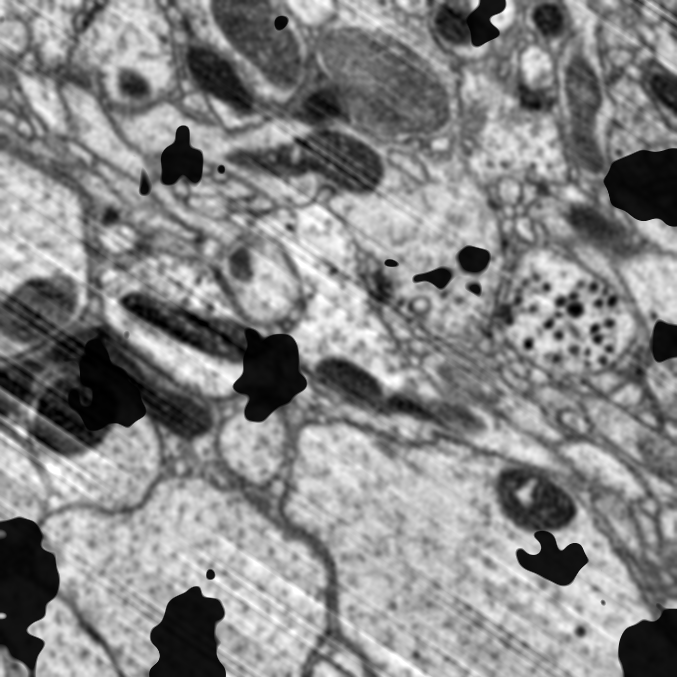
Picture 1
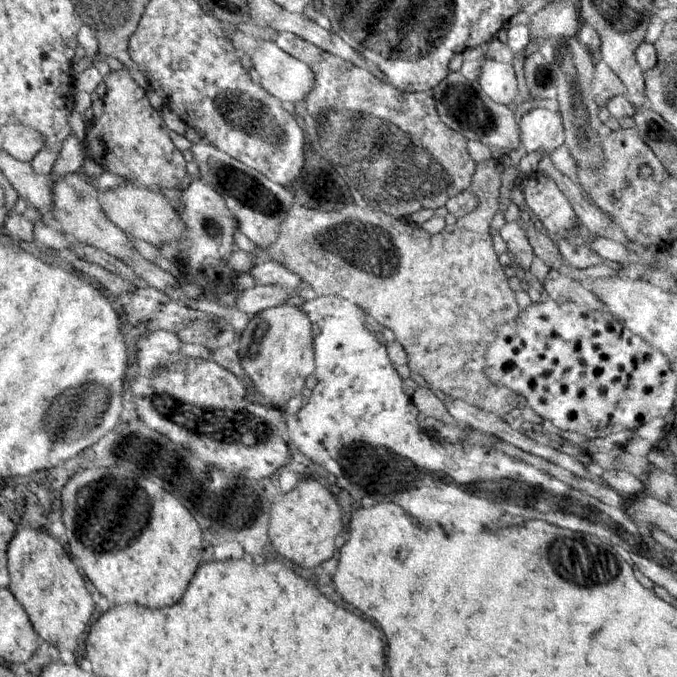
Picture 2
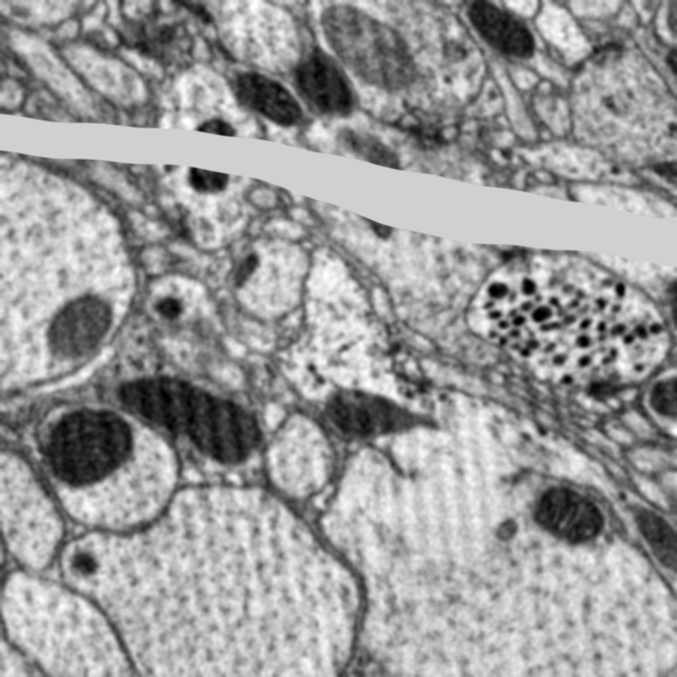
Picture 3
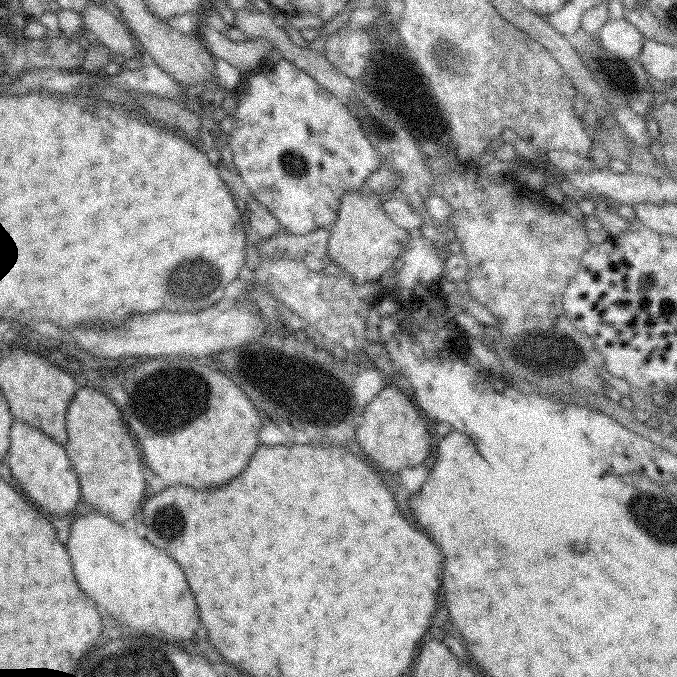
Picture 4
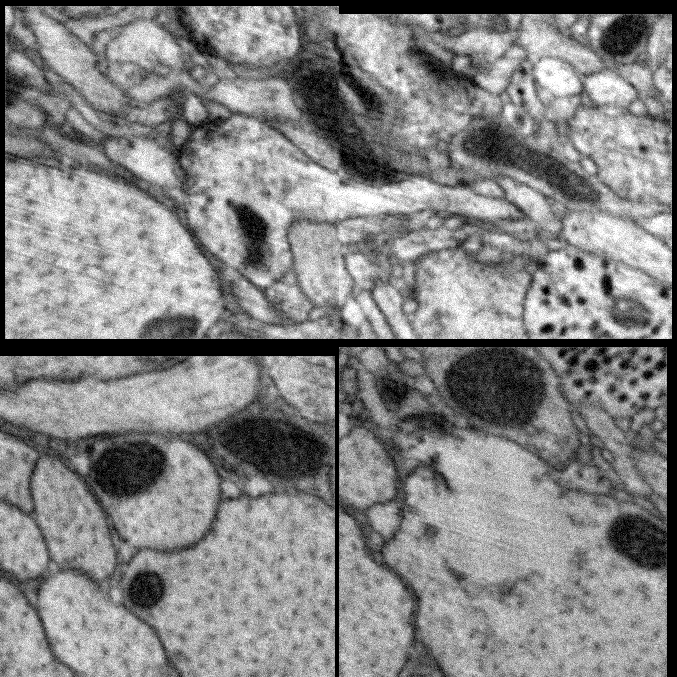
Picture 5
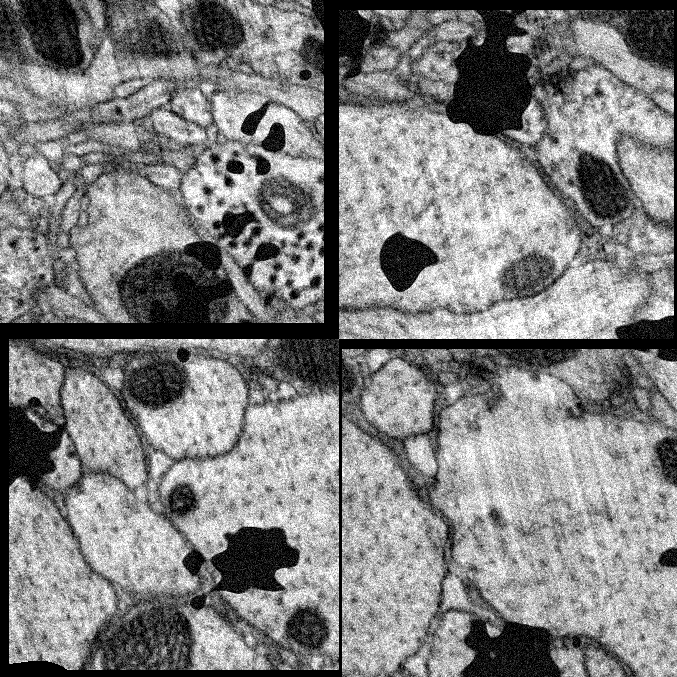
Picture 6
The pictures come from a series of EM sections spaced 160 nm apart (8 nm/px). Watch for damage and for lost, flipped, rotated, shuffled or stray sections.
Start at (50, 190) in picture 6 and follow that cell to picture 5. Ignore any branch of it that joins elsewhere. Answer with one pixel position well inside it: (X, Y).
(365, 273)

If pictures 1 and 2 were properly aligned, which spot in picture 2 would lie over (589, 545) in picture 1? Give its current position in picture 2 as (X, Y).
(634, 601)

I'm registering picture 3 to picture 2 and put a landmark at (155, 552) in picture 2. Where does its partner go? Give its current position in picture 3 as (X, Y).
(131, 489)

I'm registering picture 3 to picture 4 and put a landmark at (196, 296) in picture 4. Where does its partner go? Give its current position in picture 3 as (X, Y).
(104, 333)

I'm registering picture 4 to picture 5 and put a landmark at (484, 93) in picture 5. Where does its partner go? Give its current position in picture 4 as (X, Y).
(548, 54)

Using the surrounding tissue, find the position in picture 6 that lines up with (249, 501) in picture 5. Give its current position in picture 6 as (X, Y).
(280, 415)

